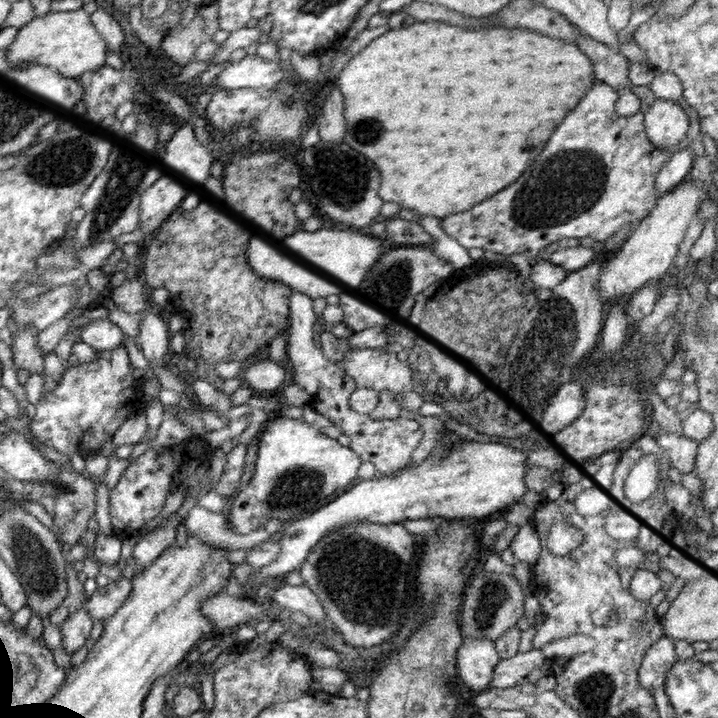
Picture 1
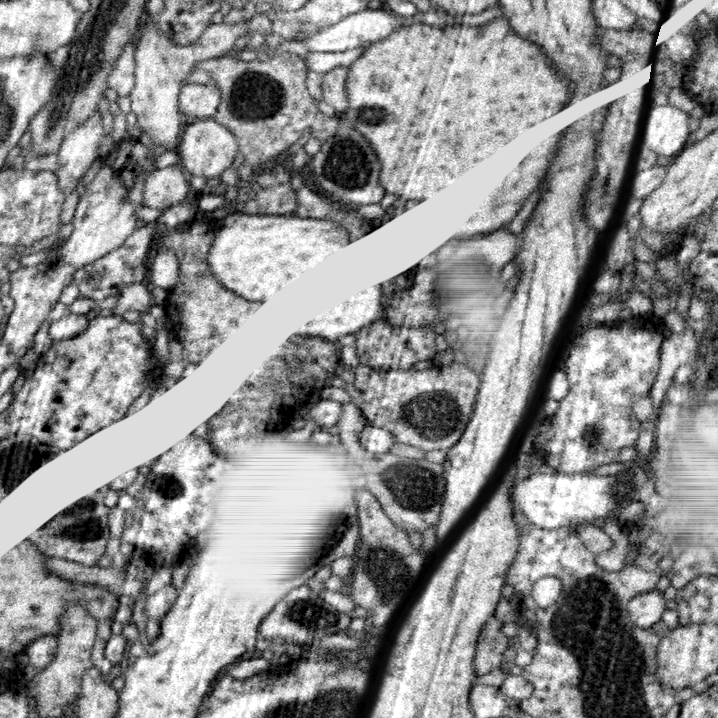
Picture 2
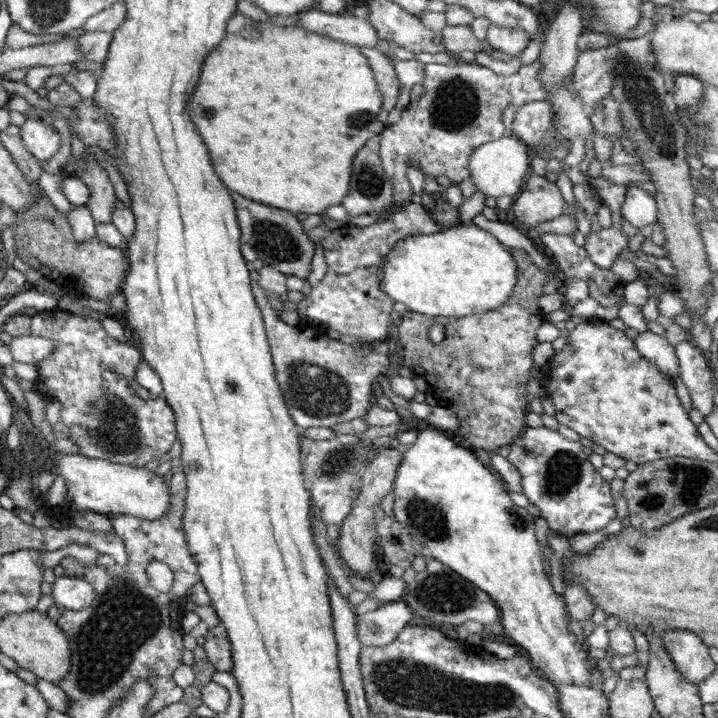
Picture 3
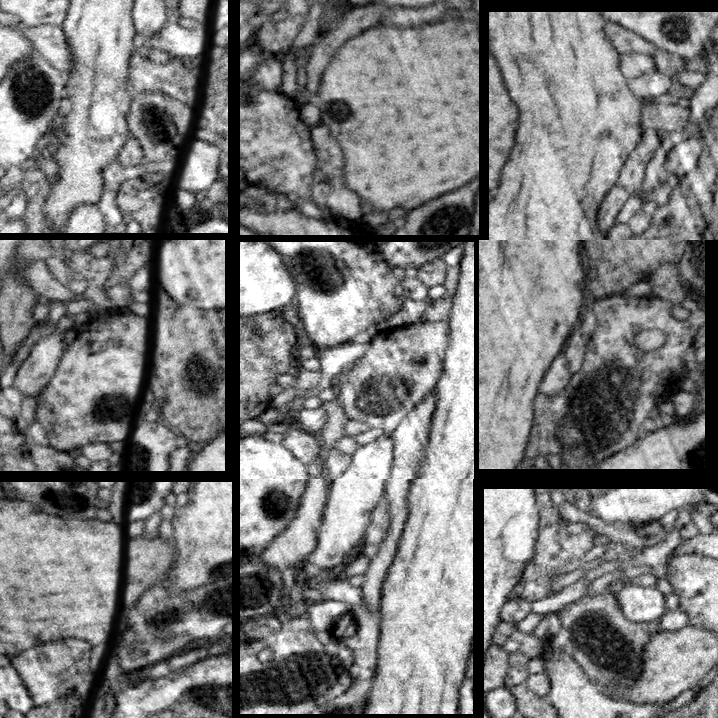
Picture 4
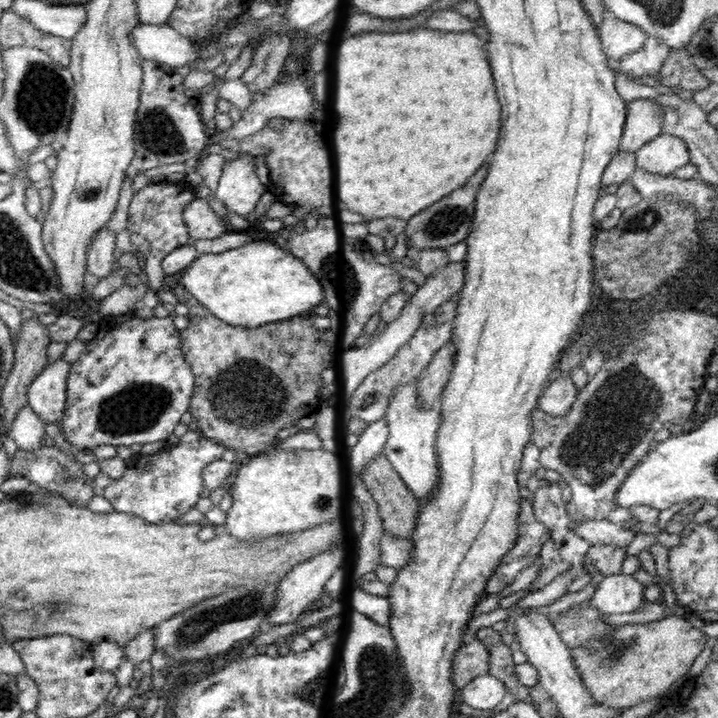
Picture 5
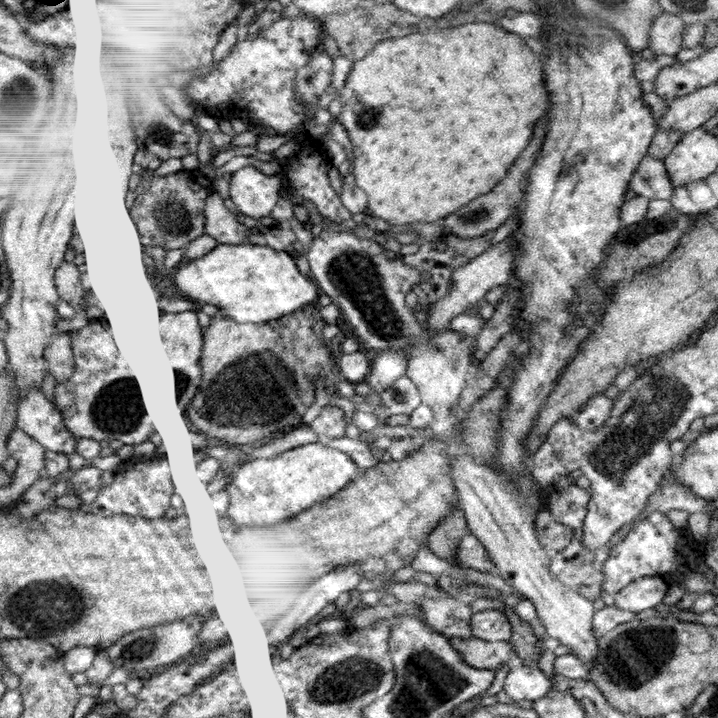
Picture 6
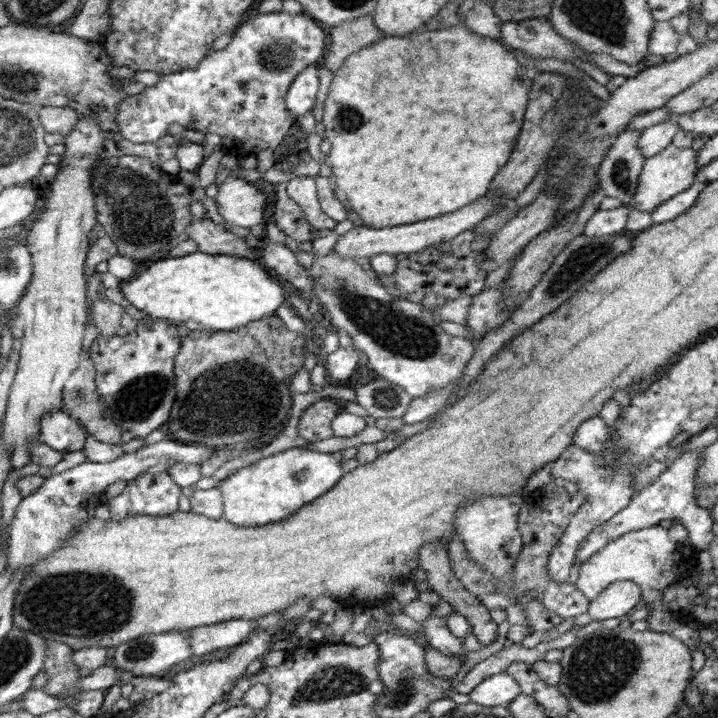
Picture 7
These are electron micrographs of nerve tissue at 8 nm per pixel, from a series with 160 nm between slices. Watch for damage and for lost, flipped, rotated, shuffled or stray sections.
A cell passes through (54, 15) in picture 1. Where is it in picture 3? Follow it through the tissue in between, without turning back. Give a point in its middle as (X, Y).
(709, 51)

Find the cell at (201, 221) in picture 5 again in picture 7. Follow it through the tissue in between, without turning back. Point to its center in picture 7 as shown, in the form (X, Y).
(212, 240)

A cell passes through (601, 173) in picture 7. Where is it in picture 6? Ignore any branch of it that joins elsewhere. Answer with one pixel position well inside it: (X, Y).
(652, 180)

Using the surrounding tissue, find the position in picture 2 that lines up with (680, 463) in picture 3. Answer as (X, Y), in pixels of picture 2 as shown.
(26, 445)

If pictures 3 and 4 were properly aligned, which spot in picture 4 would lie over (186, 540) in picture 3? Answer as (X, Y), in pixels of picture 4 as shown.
(531, 549)

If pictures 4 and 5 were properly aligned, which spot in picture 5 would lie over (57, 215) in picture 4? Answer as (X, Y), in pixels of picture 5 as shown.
(68, 221)

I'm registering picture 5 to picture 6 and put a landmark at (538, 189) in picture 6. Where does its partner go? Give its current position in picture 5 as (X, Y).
(507, 192)

